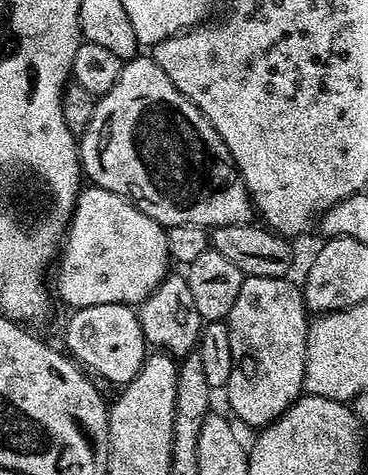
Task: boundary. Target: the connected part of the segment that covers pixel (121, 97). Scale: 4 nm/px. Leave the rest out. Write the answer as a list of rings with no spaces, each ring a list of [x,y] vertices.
[[[152,56],[128,59],[121,67],[116,84],[97,98],[95,116],[79,138],[79,157],[84,177],[92,185],[128,198],[166,228],[179,224],[212,228],[249,222],[254,217],[252,197],[223,136],[219,136],[211,120],[199,112],[196,104],[171,84],[167,72],[159,68]]]

